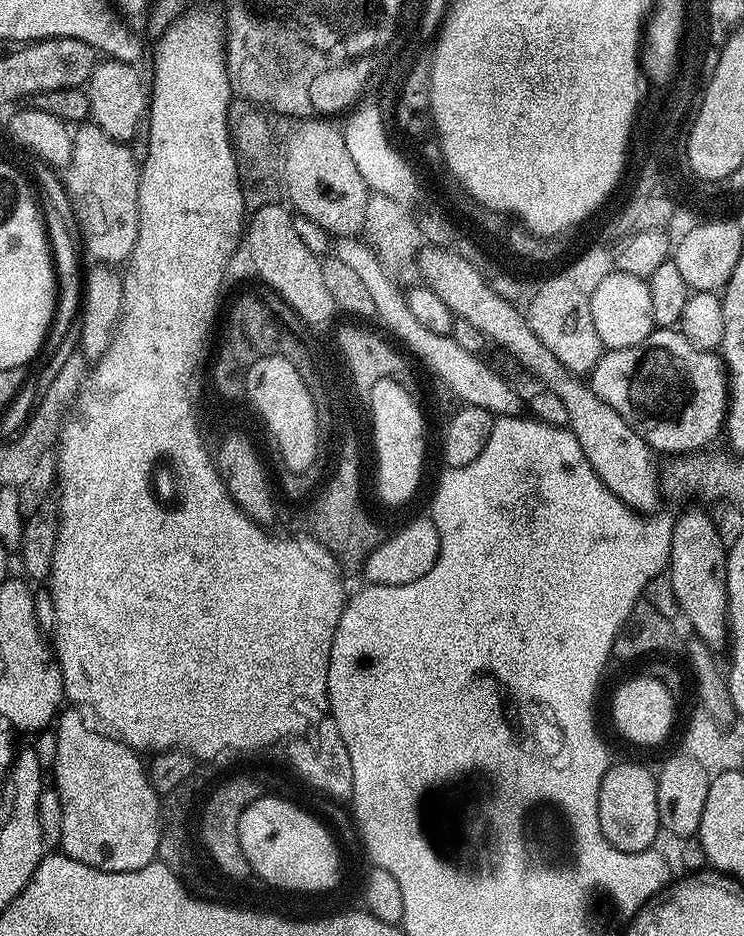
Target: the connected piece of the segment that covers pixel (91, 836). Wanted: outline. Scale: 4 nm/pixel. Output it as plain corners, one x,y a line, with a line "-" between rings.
68,706
54,724
57,758
50,772
56,775
60,799
63,855
100,872
142,870
157,859
156,851
162,848
161,797
150,786
145,761
123,740
95,732
83,715
79,707

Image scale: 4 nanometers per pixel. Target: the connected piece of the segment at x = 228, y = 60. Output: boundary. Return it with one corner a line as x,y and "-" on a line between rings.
253,12
251,16
236,16
236,20
232,20
232,44
224,41
224,64
228,67
233,93
238,94
239,99
277,117
308,118
308,84
312,84
312,72
316,72
316,52
312,52
296,32
280,28
280,24
268,24
268,14

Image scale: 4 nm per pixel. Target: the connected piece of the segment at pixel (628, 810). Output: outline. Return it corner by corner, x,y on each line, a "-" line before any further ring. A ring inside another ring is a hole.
613,763
602,778
602,786
598,790
598,822
602,826
602,834
612,845
623,852
647,852
653,847
656,835
662,829
658,818
658,794
656,793
656,776
648,768
640,764

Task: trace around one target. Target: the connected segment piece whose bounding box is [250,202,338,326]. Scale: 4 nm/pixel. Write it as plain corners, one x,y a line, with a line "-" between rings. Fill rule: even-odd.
280,202
262,206
251,213
252,252
256,264
259,264
256,276
264,279
280,295
276,296
294,309
306,325
324,324
332,315
337,315
338,309
334,298
330,298
330,290
322,276
321,257
311,253
306,244
298,238
292,215

